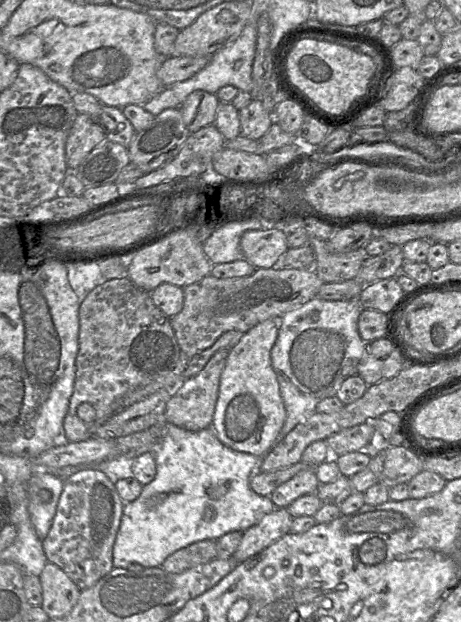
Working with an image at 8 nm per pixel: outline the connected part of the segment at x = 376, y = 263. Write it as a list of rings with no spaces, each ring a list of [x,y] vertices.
[[[392,246],[381,255],[366,257],[354,279],[365,286],[379,280],[395,278],[403,264],[402,246]]]

